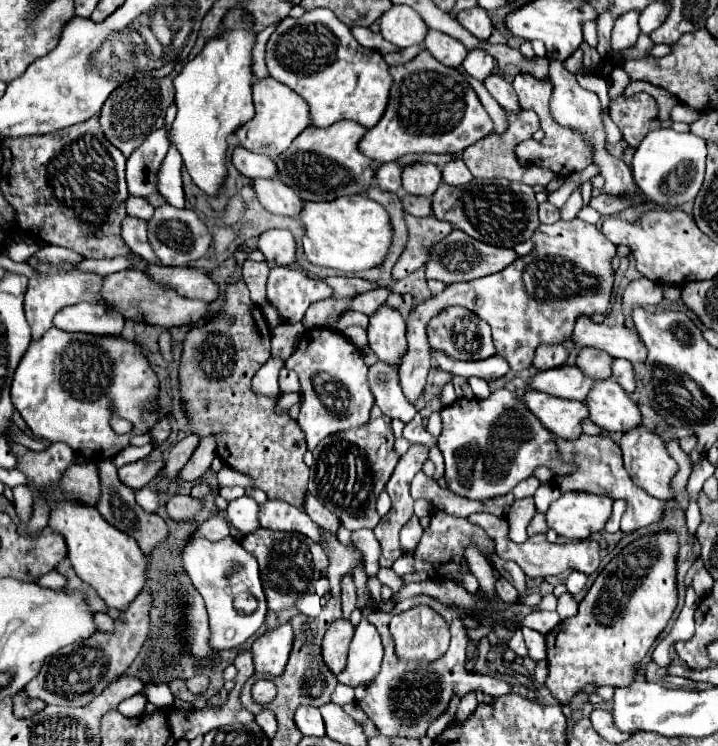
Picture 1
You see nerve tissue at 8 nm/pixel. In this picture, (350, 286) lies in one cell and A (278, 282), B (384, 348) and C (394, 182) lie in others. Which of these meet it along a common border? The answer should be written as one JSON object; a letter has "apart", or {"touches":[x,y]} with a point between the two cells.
{"A":{"touches":[329,285]},"B":"apart","C":"apart"}

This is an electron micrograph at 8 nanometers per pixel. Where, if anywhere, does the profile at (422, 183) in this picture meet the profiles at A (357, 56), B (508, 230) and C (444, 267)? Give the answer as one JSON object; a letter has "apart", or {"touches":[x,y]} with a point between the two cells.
{"A":"apart","B":{"touches":[436,188]},"C":"apart"}

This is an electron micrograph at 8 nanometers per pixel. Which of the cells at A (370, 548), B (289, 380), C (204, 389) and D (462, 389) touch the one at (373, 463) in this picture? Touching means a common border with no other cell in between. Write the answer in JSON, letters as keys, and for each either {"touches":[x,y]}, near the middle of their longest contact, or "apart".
{"A":{"touches":[362,528]},"B":"apart","C":{"touches":[308,478]},"D":"apart"}

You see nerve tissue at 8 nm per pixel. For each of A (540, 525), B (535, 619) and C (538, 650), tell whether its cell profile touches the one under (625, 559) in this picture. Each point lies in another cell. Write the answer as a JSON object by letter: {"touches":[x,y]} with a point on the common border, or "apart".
{"A":"apart","B":{"touches":[555,627]},"C":{"touches":[546,647]}}

